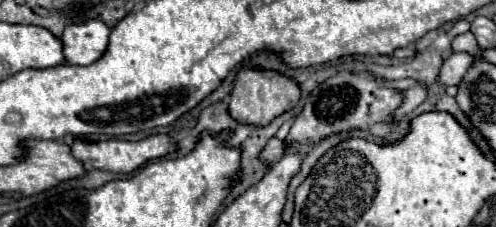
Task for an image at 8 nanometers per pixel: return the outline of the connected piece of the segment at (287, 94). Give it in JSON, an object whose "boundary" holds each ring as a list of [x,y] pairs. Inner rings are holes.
{"boundary":[[[242,68],[236,76],[236,84],[230,94],[228,110],[236,122],[246,122],[250,126],[266,126],[276,116],[294,108],[298,100],[300,100],[300,88],[290,78],[284,78],[278,72],[260,72],[252,68]]]}

